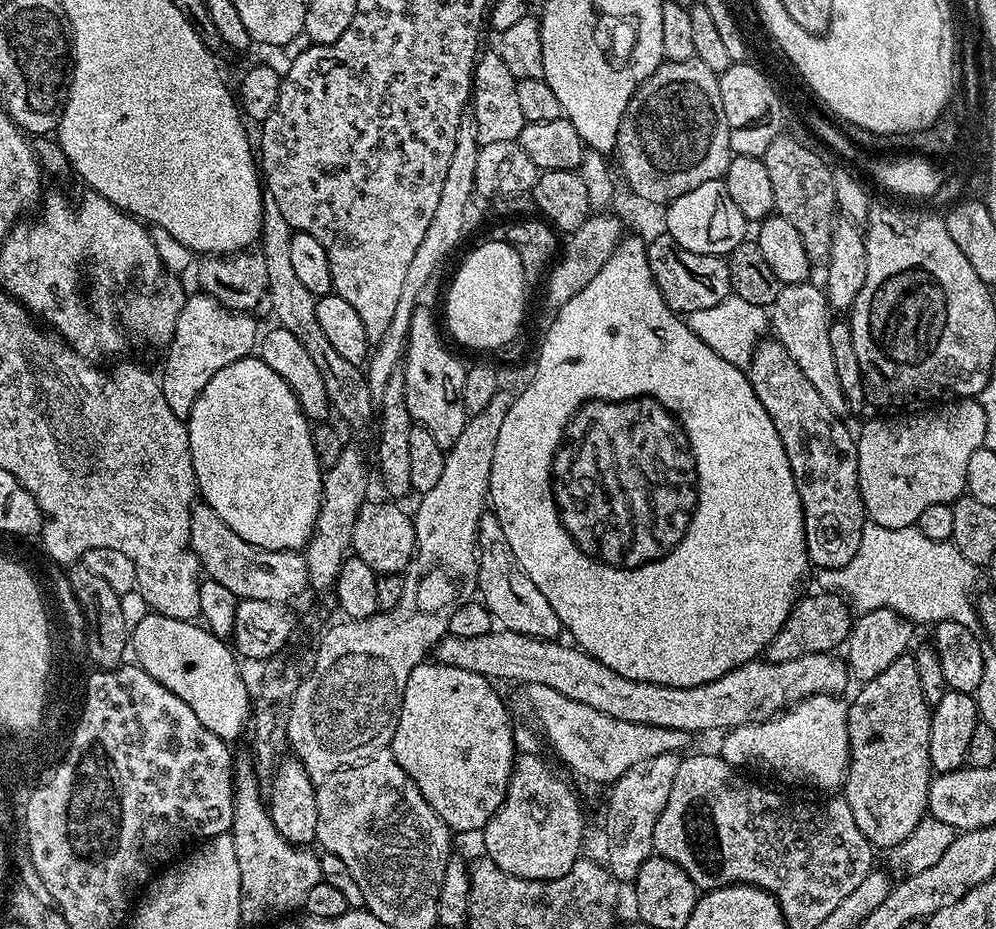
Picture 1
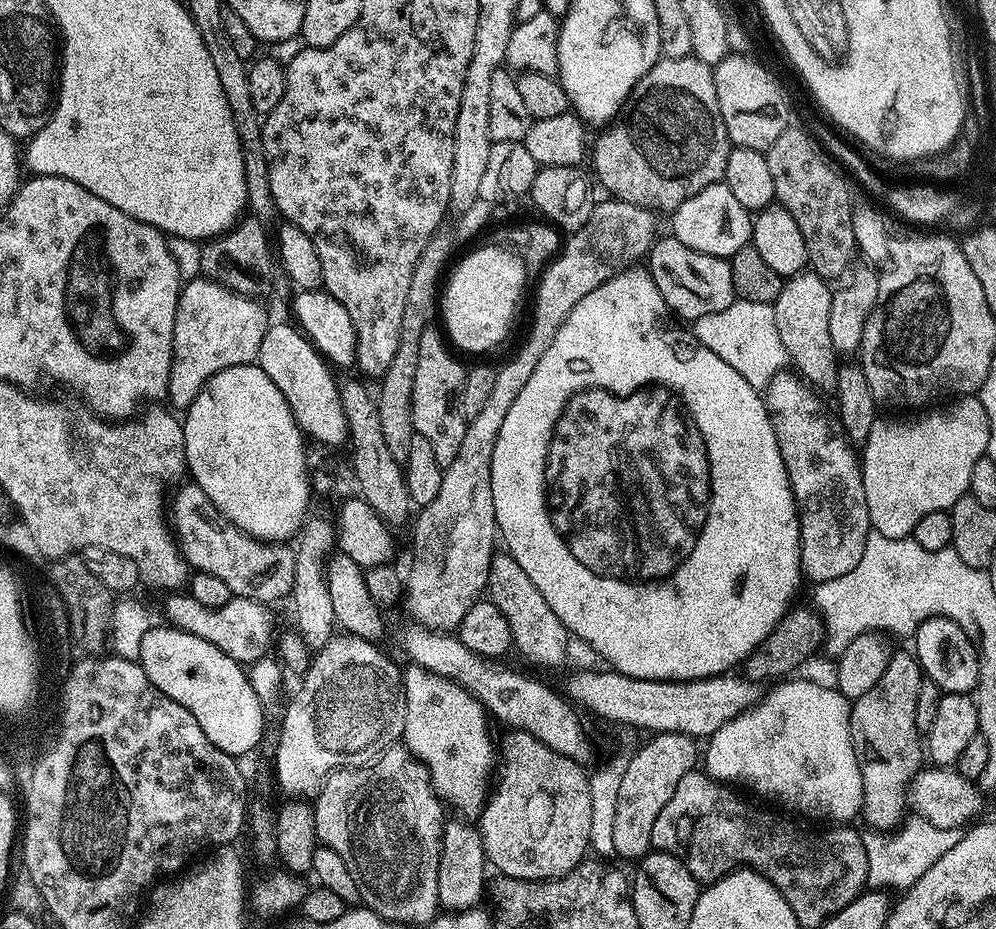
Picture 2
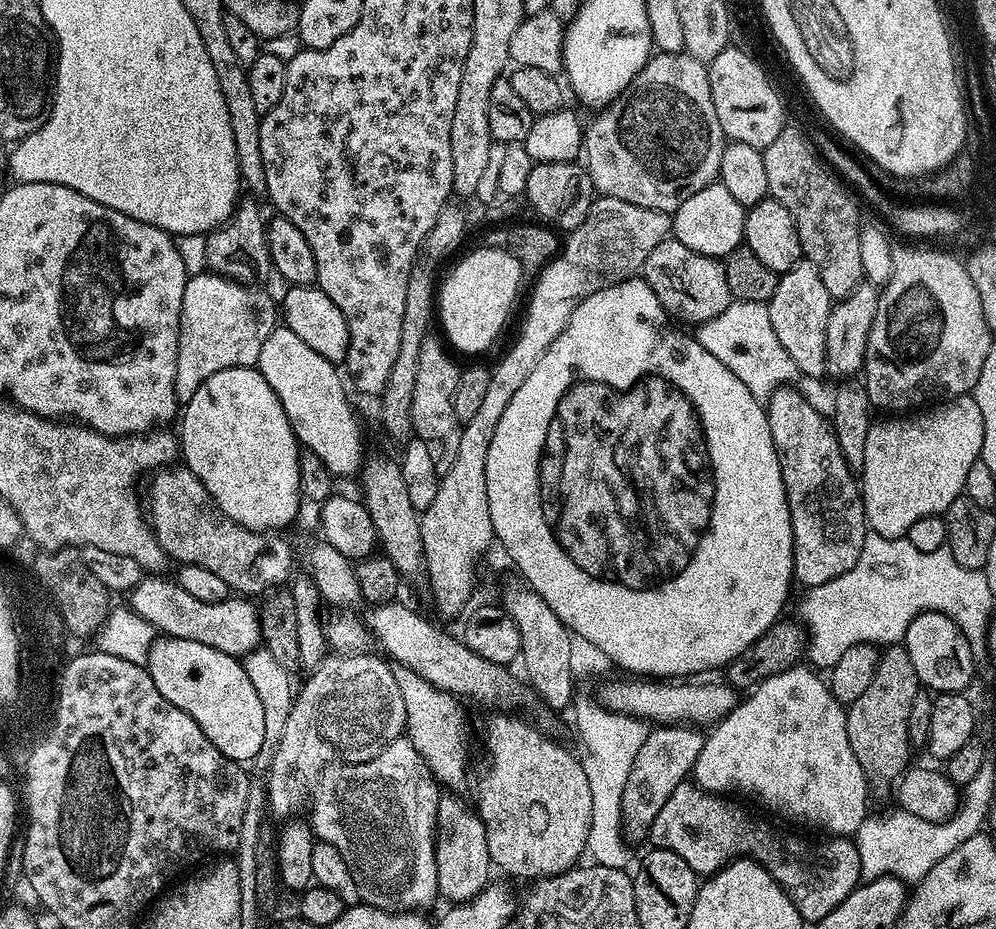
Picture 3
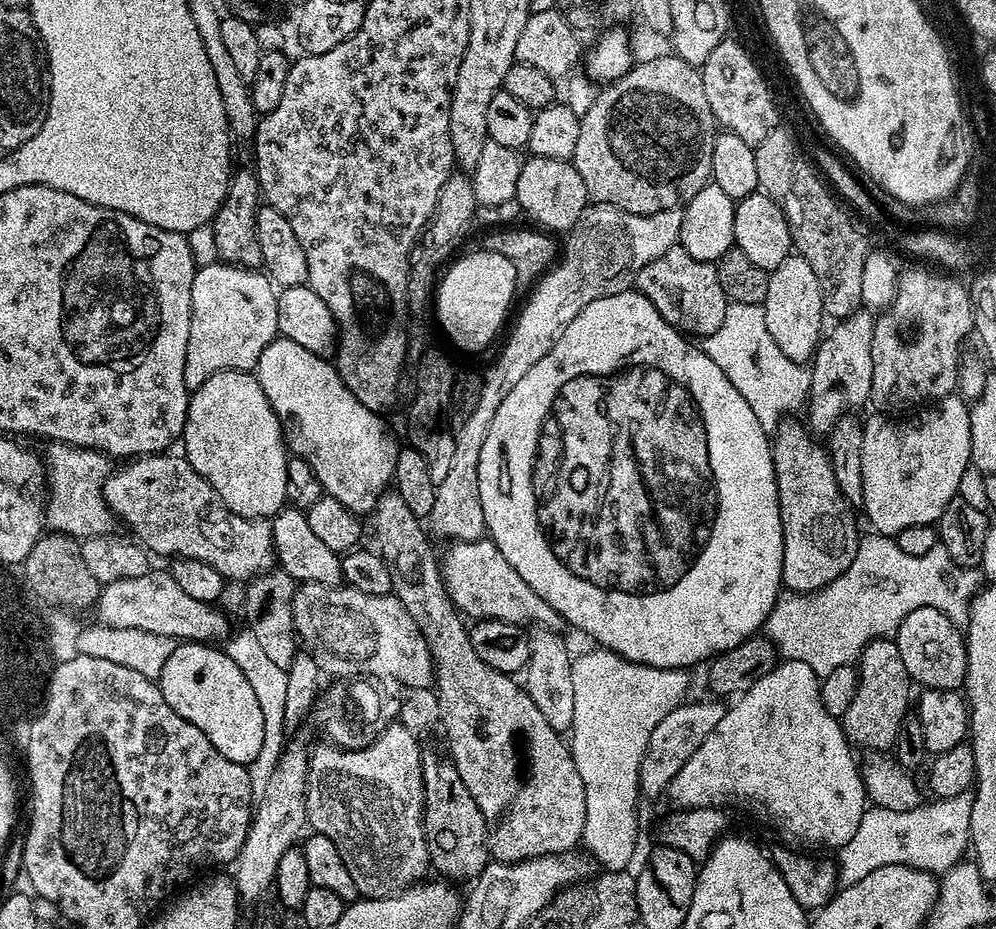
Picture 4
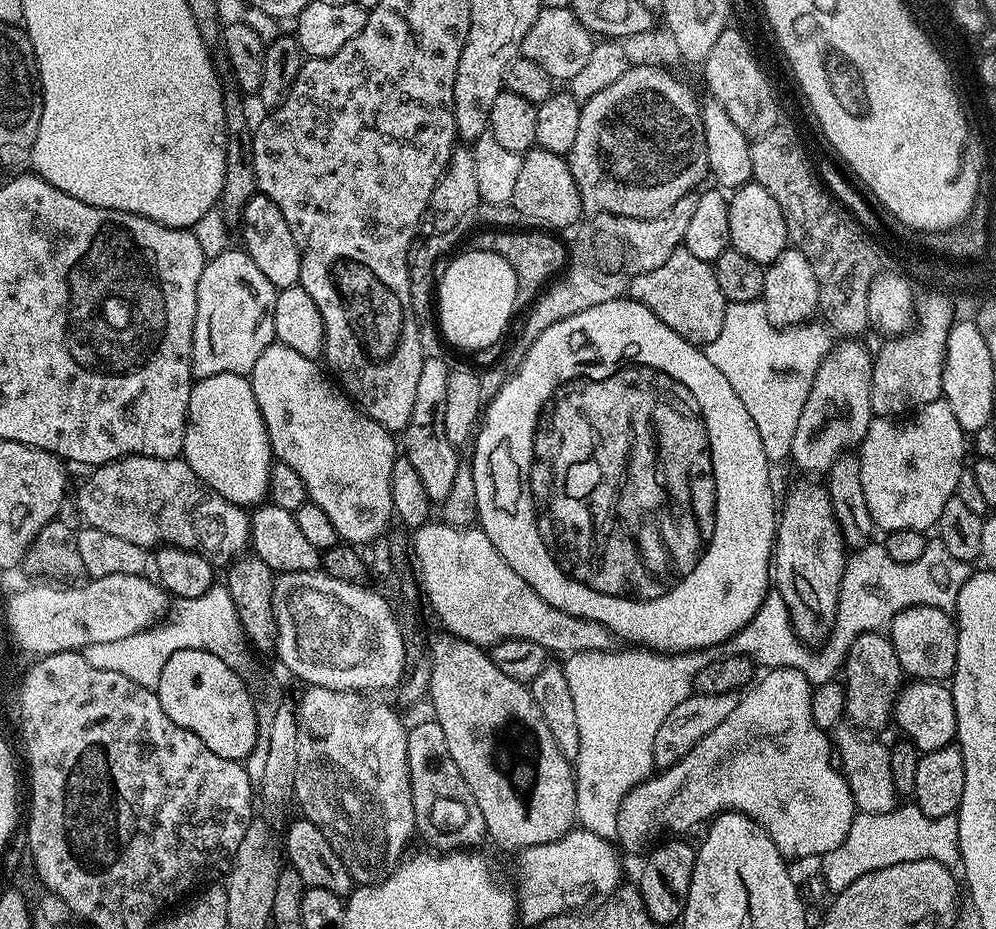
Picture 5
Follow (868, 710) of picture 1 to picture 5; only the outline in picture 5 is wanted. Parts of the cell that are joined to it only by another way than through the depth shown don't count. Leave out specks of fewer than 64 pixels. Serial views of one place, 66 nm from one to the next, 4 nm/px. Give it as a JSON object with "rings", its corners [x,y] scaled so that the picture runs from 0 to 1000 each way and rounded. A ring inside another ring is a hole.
{"rings":[[[887,679],[867,680],[853,695],[845,720],[847,764],[860,785],[888,784],[898,771],[900,750],[906,740],[906,720],[895,688]]]}

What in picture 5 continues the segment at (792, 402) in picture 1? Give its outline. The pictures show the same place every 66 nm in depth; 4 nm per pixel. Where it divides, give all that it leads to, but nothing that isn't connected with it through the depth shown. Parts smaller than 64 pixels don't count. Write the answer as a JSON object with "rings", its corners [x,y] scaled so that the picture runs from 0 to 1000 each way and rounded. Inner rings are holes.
{"rings":[[[799,521],[785,534],[779,562],[779,584],[773,612],[778,636],[785,639],[795,661],[800,685],[812,695],[826,694],[839,668],[843,628],[853,602],[843,560],[831,535],[830,524]]]}

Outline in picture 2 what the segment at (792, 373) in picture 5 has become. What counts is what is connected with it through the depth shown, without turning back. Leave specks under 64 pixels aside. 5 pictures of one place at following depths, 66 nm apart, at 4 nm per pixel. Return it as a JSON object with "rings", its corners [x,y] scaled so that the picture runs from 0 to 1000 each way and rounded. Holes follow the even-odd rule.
{"rings":[[[740,321],[733,329],[729,329],[729,334],[721,334],[721,338],[705,338],[705,342],[694,346],[693,356],[701,368],[705,368],[705,372],[709,372],[709,377],[717,377],[717,381],[721,381],[729,394],[737,394],[737,398],[741,398],[741,403],[745,403],[745,407],[749,407],[749,411],[761,420],[770,418],[777,403],[792,395],[791,378],[789,372],[785,372],[785,364],[781,360],[776,328]]]}

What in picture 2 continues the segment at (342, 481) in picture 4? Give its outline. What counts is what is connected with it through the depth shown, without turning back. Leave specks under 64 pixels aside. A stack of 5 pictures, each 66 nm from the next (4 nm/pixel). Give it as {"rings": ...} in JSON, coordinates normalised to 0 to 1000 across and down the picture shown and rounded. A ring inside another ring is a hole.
{"rings":[[[270,348],[267,360],[263,364],[259,384],[260,394],[279,416],[279,420],[283,420],[283,426],[287,428],[297,451],[297,456],[306,470],[312,471],[314,475],[340,476],[341,473],[344,475],[349,469],[349,459],[344,435],[341,432],[343,419],[337,414],[337,409],[333,406],[332,398],[334,399],[334,397],[331,395],[330,389],[322,382],[309,362],[300,352],[297,353],[292,353],[289,349]]]}

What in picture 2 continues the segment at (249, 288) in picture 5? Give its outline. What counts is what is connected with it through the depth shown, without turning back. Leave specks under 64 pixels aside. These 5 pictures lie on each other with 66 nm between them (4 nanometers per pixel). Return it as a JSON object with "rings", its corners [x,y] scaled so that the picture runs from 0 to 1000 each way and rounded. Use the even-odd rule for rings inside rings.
{"rings":[[[208,299],[190,301],[181,311],[175,342],[173,393],[167,431],[174,440],[187,441],[215,403],[231,394],[252,392],[260,384],[271,341],[260,322],[241,319]]]}

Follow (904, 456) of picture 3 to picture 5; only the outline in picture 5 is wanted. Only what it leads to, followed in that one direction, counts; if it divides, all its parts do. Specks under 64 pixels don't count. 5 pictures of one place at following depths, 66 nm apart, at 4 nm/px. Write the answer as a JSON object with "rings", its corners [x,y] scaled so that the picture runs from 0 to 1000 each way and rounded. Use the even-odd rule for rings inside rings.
{"rings":[[[948,428],[928,435],[911,450],[877,450],[869,463],[869,471],[861,483],[865,529],[869,532],[869,545],[873,545],[877,565],[881,569],[888,568],[889,574],[898,571],[931,574],[932,568],[939,569],[950,540],[954,540],[954,536],[960,532],[962,515],[970,506],[968,473],[969,463],[963,457],[958,441]]]}

